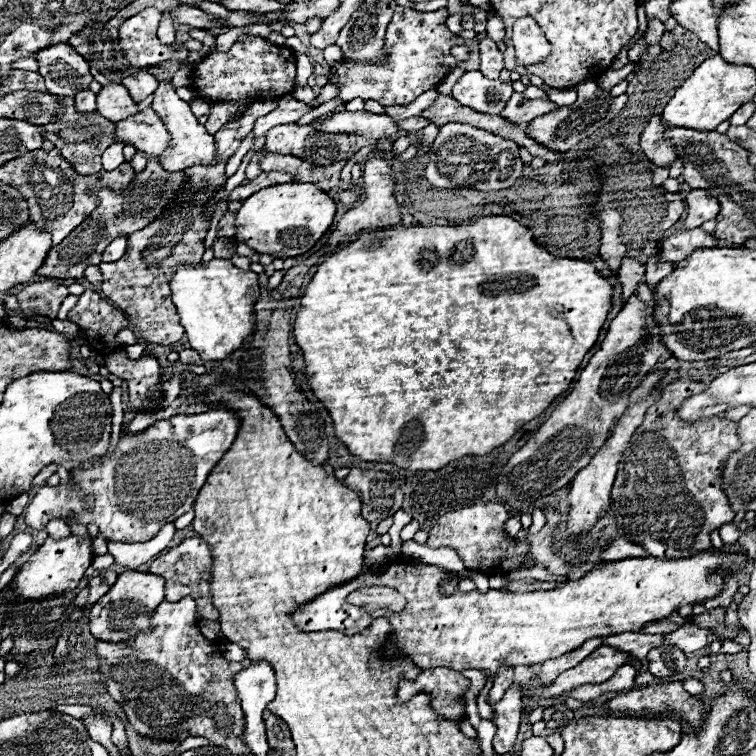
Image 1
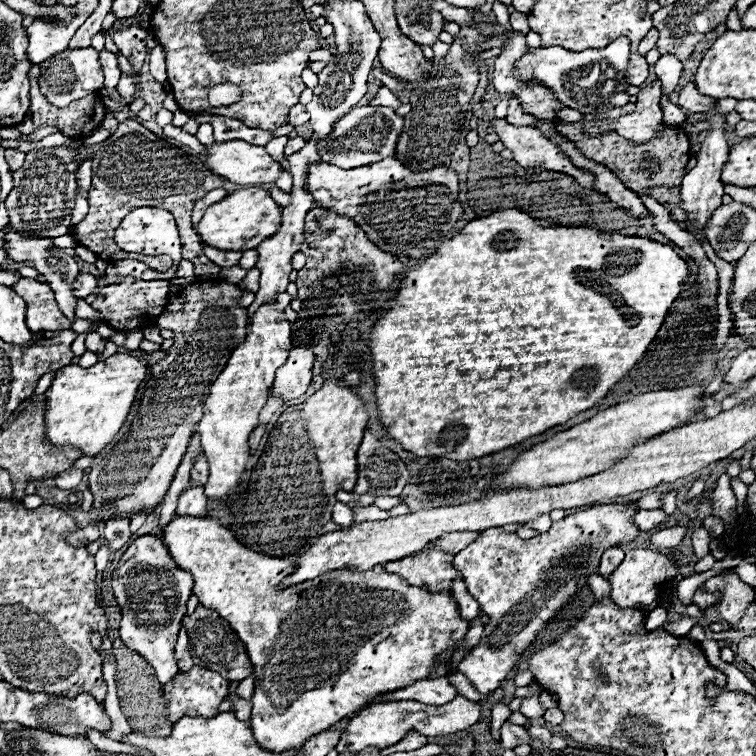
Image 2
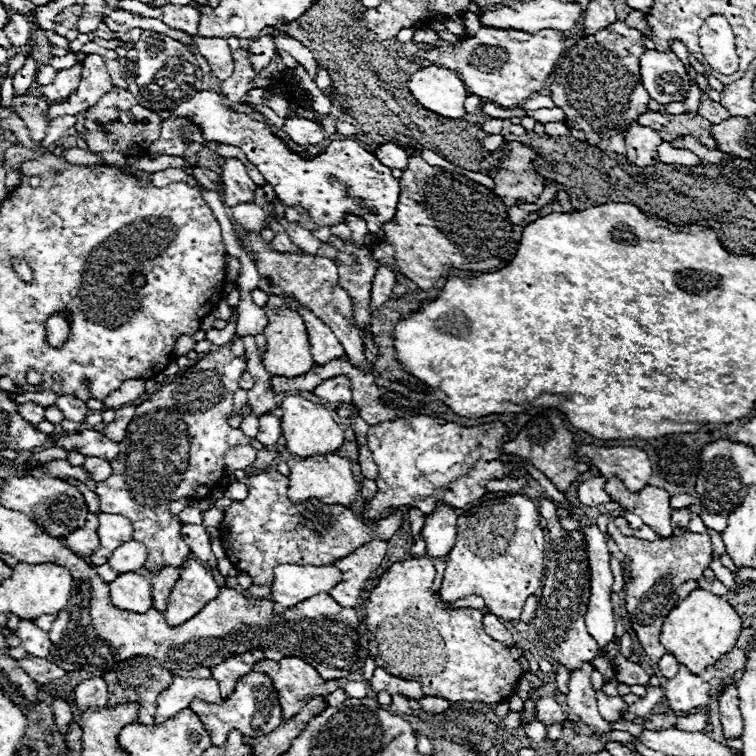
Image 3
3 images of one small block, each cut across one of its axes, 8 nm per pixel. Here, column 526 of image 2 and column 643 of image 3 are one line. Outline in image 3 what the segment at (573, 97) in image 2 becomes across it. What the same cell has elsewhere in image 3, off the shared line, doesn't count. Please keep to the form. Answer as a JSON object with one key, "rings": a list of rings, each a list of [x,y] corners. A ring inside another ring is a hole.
{"rings":[[[646,50],[640,56],[640,78],[650,98],[660,104],[682,102],[690,88],[690,76],[674,52]]]}

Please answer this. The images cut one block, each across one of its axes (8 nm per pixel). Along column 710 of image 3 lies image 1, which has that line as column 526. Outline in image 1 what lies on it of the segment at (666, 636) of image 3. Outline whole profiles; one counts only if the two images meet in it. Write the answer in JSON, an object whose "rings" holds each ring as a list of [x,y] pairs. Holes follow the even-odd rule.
{"rings":[[[710,548],[702,554],[682,558],[682,560],[658,560],[658,558],[622,558],[616,562],[602,562],[598,568],[586,572],[578,580],[570,580],[554,590],[536,590],[536,592],[500,592],[500,590],[488,590],[486,594],[480,594],[478,590],[472,594],[454,592],[452,596],[444,598],[438,588],[442,584],[442,570],[434,564],[404,564],[394,562],[390,564],[382,574],[362,574],[342,586],[336,586],[328,590],[326,594],[318,596],[316,600],[308,602],[304,608],[296,610],[292,614],[298,630],[306,632],[318,632],[318,630],[342,630],[348,634],[358,634],[366,630],[376,618],[388,618],[394,626],[394,644],[388,646],[388,652],[394,654],[396,650],[400,654],[406,654],[414,660],[418,668],[450,668],[450,670],[468,670],[468,668],[486,668],[490,670],[490,678],[496,676],[498,666],[534,666],[542,664],[550,658],[558,658],[590,638],[608,638],[622,632],[638,632],[646,628],[648,624],[662,622],[668,616],[672,616],[680,606],[688,604],[702,604],[706,600],[714,600],[724,590],[724,580],[730,574],[736,574],[744,570],[746,556],[744,552],[732,552],[728,548]],[[384,584],[390,588],[396,588],[400,594],[406,596],[408,604],[402,612],[390,612],[390,610],[376,610],[372,614],[366,614],[362,608],[352,606],[346,602],[348,594],[362,586],[374,586]]]}

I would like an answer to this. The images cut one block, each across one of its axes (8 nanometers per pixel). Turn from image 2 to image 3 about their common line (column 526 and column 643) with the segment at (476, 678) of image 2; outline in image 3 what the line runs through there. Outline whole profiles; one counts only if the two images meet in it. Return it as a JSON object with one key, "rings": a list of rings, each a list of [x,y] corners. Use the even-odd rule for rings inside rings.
{"rings":[[[688,508],[673,509],[671,512],[672,527],[681,527],[684,530],[682,538],[668,538],[668,540],[658,540],[658,542],[648,542],[640,540],[634,536],[624,536],[618,532],[616,524],[608,524],[608,532],[614,536],[614,542],[618,548],[630,558],[630,582],[626,584],[626,612],[628,618],[632,620],[632,628],[652,664],[656,664],[664,654],[666,648],[660,644],[658,636],[664,624],[664,618],[668,612],[678,604],[678,586],[688,582],[688,580],[698,580],[702,578],[702,572],[708,568],[712,560],[712,544],[708,534],[696,534],[689,530],[688,524],[691,511]]]}

